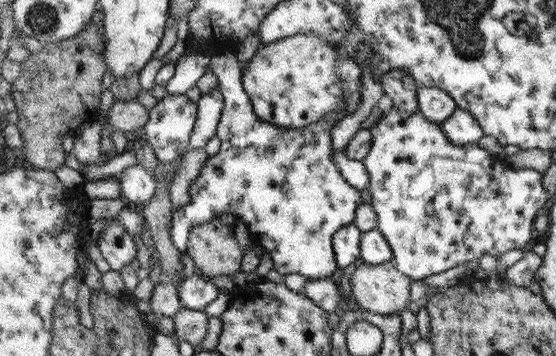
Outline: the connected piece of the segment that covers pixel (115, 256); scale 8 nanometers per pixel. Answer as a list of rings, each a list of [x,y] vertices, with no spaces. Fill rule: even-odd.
[[[114,219],[101,234],[99,247],[106,258],[112,263],[114,271],[120,271],[123,266],[136,261],[138,247],[134,236],[129,235],[118,219]]]

